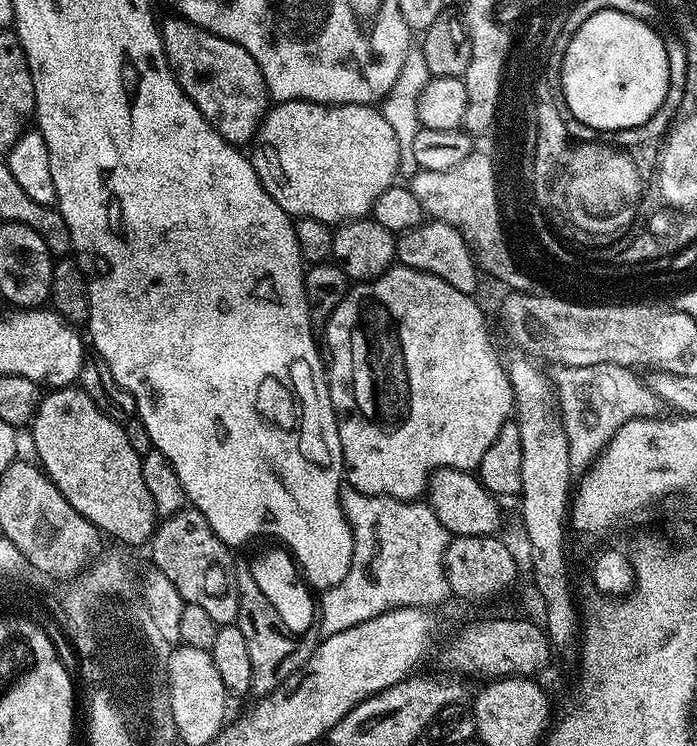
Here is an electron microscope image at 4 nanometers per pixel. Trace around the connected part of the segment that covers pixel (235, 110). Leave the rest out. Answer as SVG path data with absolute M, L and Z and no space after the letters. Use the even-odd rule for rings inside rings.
M175 19L168 20L165 24L161 23L159 29L160 39L164 42L164 53L176 76L176 81L180 83L184 93L192 99L194 106L198 106L200 113L208 119L210 127L223 140L237 146L244 146L244 143L247 145L255 137L256 131L259 130L260 123L264 121L264 115L268 113L270 107L268 87L262 78L262 70L258 70L258 62L254 62L254 58L250 58L250 54L246 54L246 50L242 50L242 46L221 36L210 34L205 28L191 24L189 20Z

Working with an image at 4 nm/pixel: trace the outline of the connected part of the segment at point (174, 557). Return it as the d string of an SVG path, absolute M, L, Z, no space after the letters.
M185 506L180 512L165 515L152 534L151 548L151 563L170 578L185 604L202 606L218 626L236 623L240 595L236 581L237 561L232 560L233 549L210 530L210 522L206 522L196 508Z

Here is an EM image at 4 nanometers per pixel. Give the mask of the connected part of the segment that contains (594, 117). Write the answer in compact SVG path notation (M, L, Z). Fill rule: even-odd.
M603 9L582 22L568 44L560 76L562 99L574 118L596 128L600 134L609 134L623 128L642 126L662 106L668 82L667 52L665 37L652 28L649 21L614 9Z

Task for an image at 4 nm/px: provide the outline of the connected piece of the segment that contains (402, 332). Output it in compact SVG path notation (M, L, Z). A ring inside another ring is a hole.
M393 266L377 280L353 283L340 305L334 310L334 314L328 319L326 325L328 331L326 356L330 361L326 368L328 393L332 399L332 409L336 411L336 425L338 438L342 442L347 483L362 494L387 496L392 502L415 501L425 495L429 477L437 468L479 469L482 454L486 454L490 442L498 438L498 430L502 430L502 426L513 415L512 384L508 380L508 368L500 361L500 356L492 345L492 336L488 333L488 324L484 321L483 310L472 299L469 293L454 290L450 282L442 282L442 278L434 274L426 274L403 266Z

